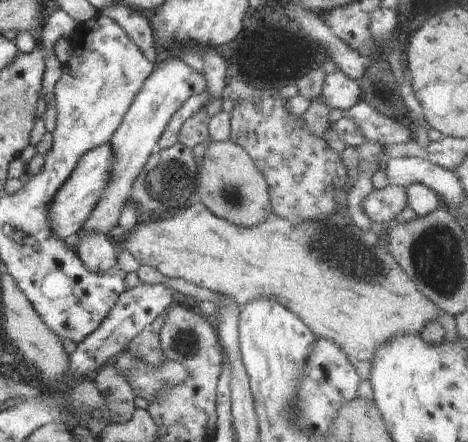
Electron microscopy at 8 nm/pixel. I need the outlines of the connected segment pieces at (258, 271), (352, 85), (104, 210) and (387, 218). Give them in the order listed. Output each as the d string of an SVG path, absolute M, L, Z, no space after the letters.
M192 203L190 206L183 207L174 216L170 216L164 219L146 220L143 216L138 218L136 224L134 224L129 230L124 231L123 238L117 242L117 246L130 252L136 262L141 265L152 266L156 268L160 274L163 274L168 278L182 278L190 284L196 284L213 290L216 294L224 294L224 296L230 296L238 308L242 310L248 302L256 300L258 296L268 296L268 298L274 298L278 304L282 304L284 308L288 308L292 314L296 314L306 326L315 334L318 338L325 338L334 342L336 346L340 346L342 350L352 358L353 360L362 360L362 362L372 362L372 356L374 356L374 350L380 348L382 344L386 344L386 340L394 338L394 336L400 336L400 334L419 334L426 328L426 322L438 322L440 318L440 310L437 304L434 304L432 300L428 300L420 289L416 286L413 280L400 265L394 260L394 257L389 253L387 247L383 242L379 240L372 230L369 232L361 231L356 223L348 218L348 211L345 209L338 210L334 214L330 214L328 218L324 220L314 220L314 222L302 222L300 226L292 226L288 220L276 216L273 212L266 222L258 224L258 226L250 226L250 228L242 228L242 226L234 226L226 220L214 216L202 203Z
M342 71L331 72L324 81L320 100L326 102L330 108L350 110L361 102L360 88L355 80Z
M167 54L160 57L152 74L148 75L148 80L144 82L142 90L136 94L132 106L124 115L122 124L112 135L109 143L110 150L114 154L114 164L112 164L110 184L106 184L106 190L104 190L100 202L96 204L96 208L92 210L88 220L82 224L82 228L96 230L96 232L108 236L113 228L118 226L123 206L129 198L132 198L132 184L140 176L150 155L159 151L157 142L162 136L162 132L166 130L168 122L186 100L193 96L200 96L206 88L204 76L198 74L194 68L190 68L179 56Z
M396 184L375 189L359 205L371 223L383 224L391 221L408 206L406 189Z

